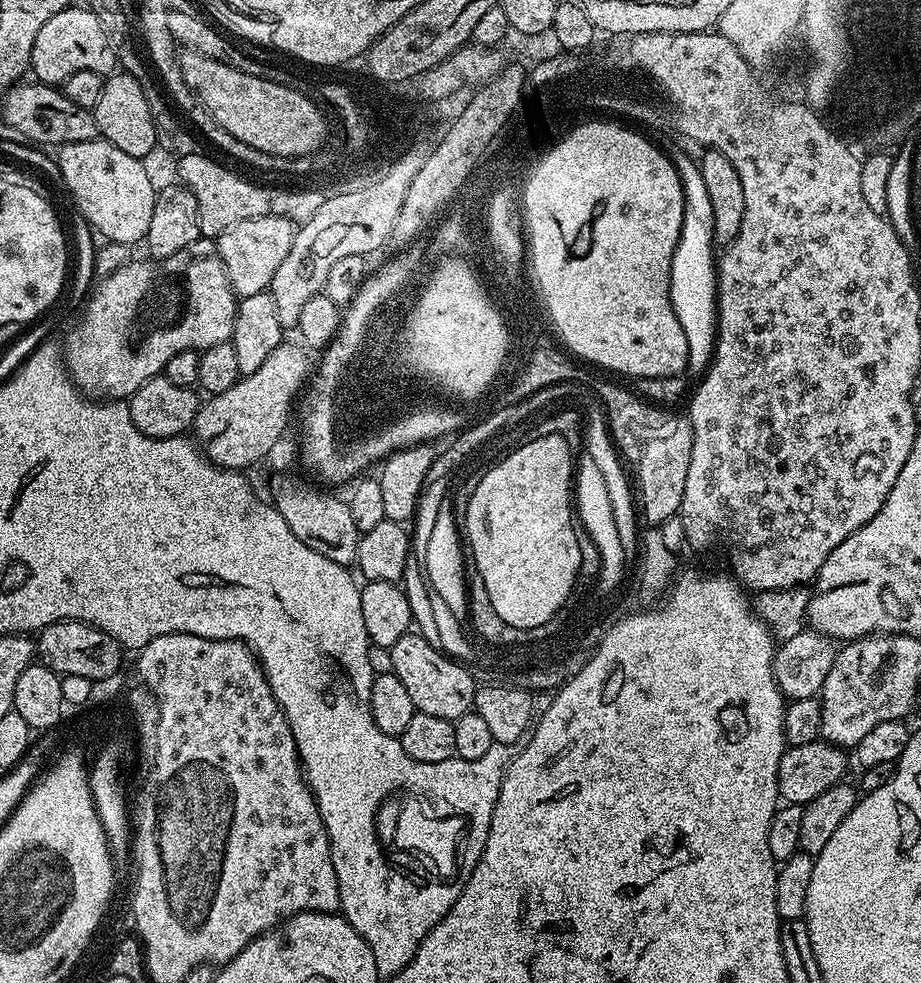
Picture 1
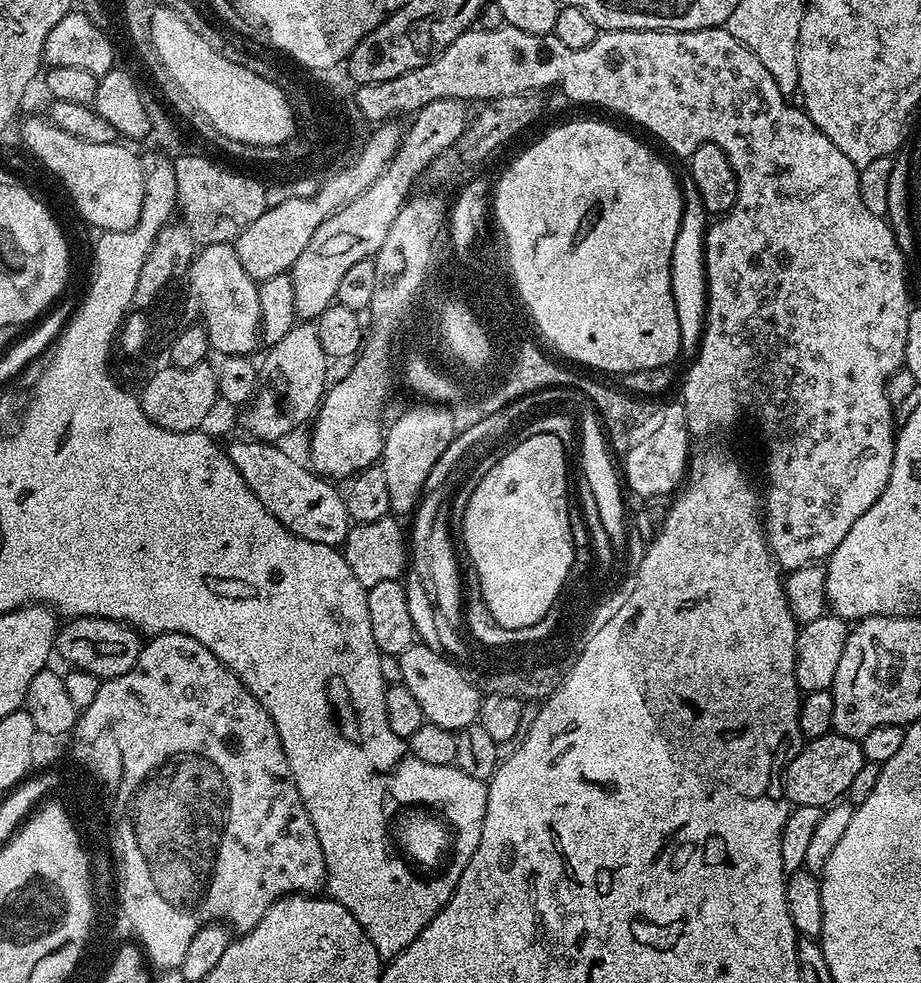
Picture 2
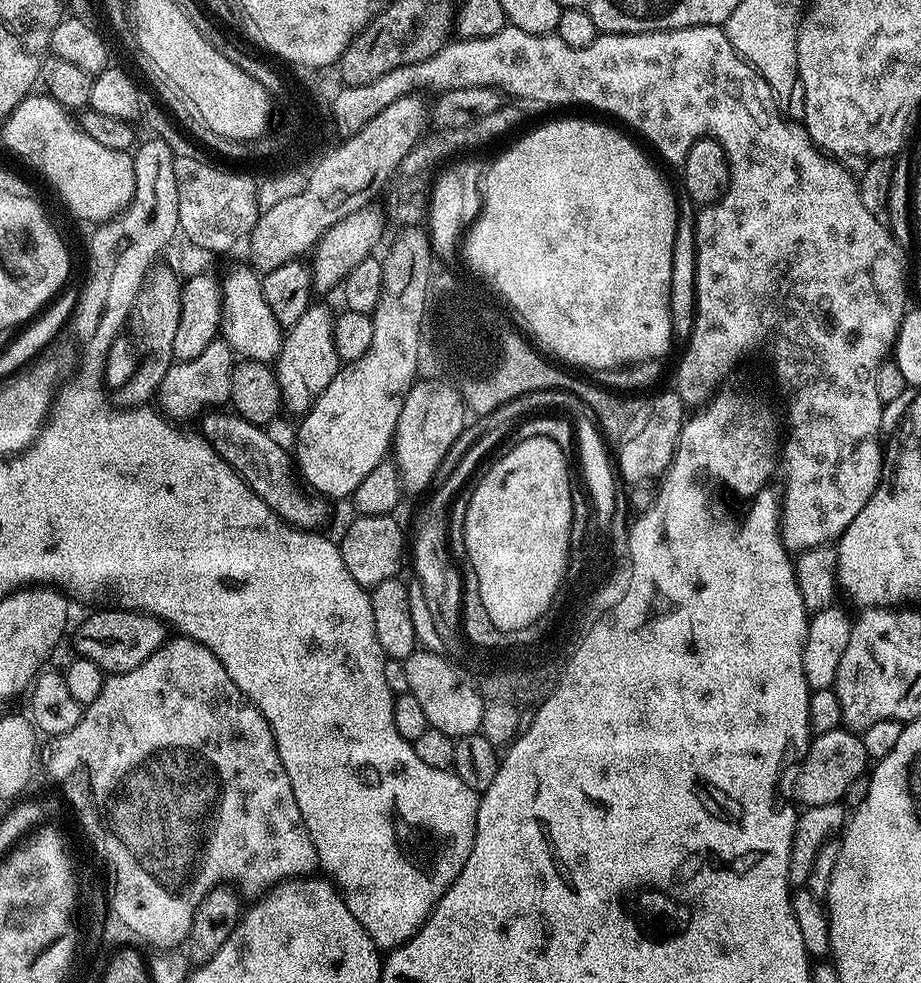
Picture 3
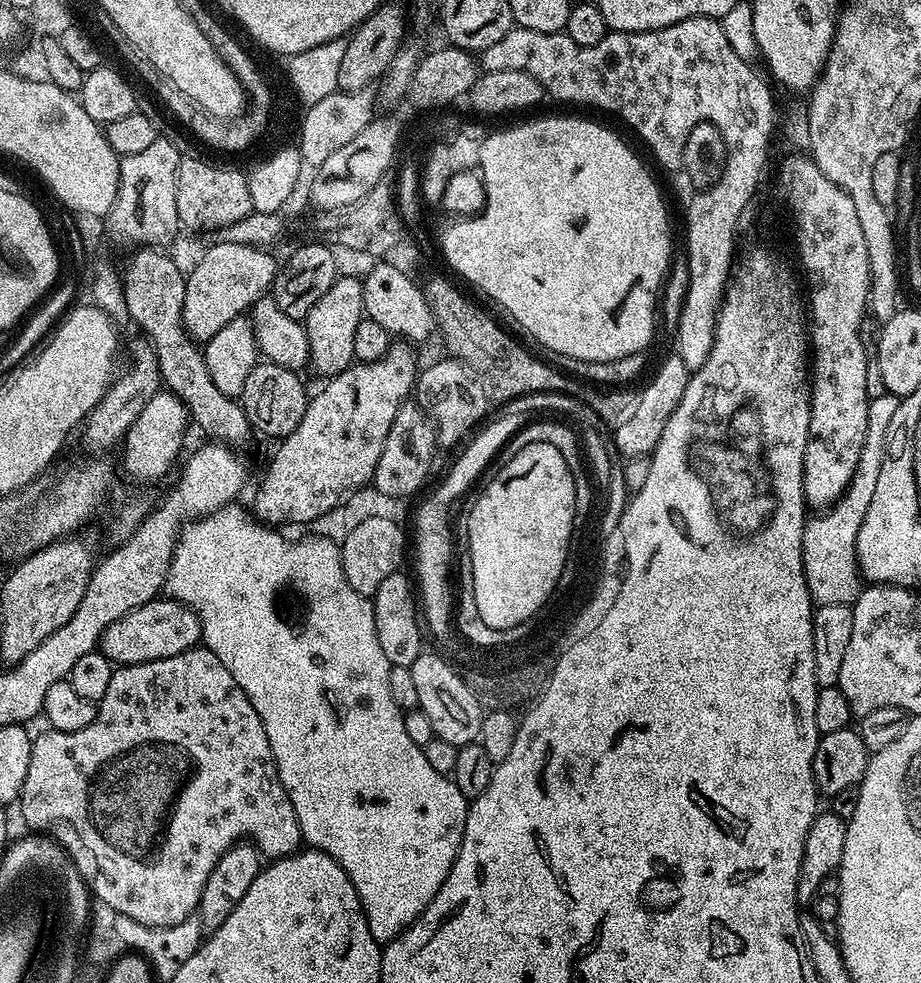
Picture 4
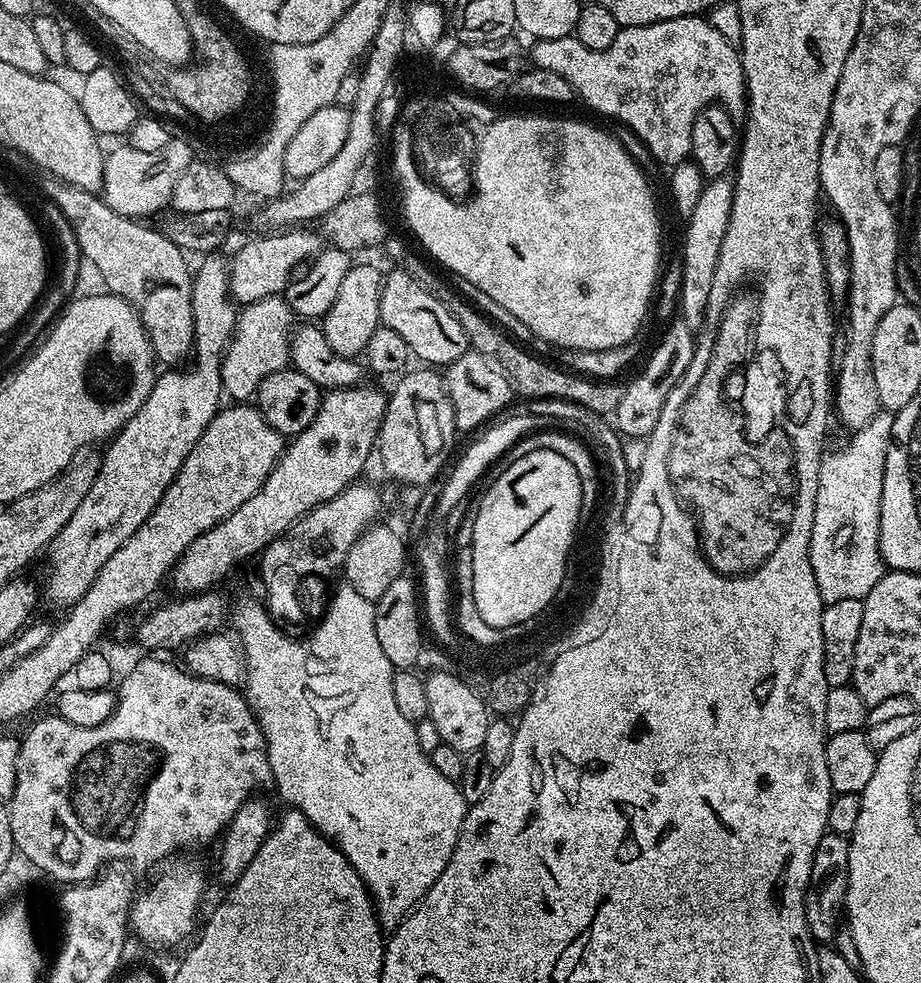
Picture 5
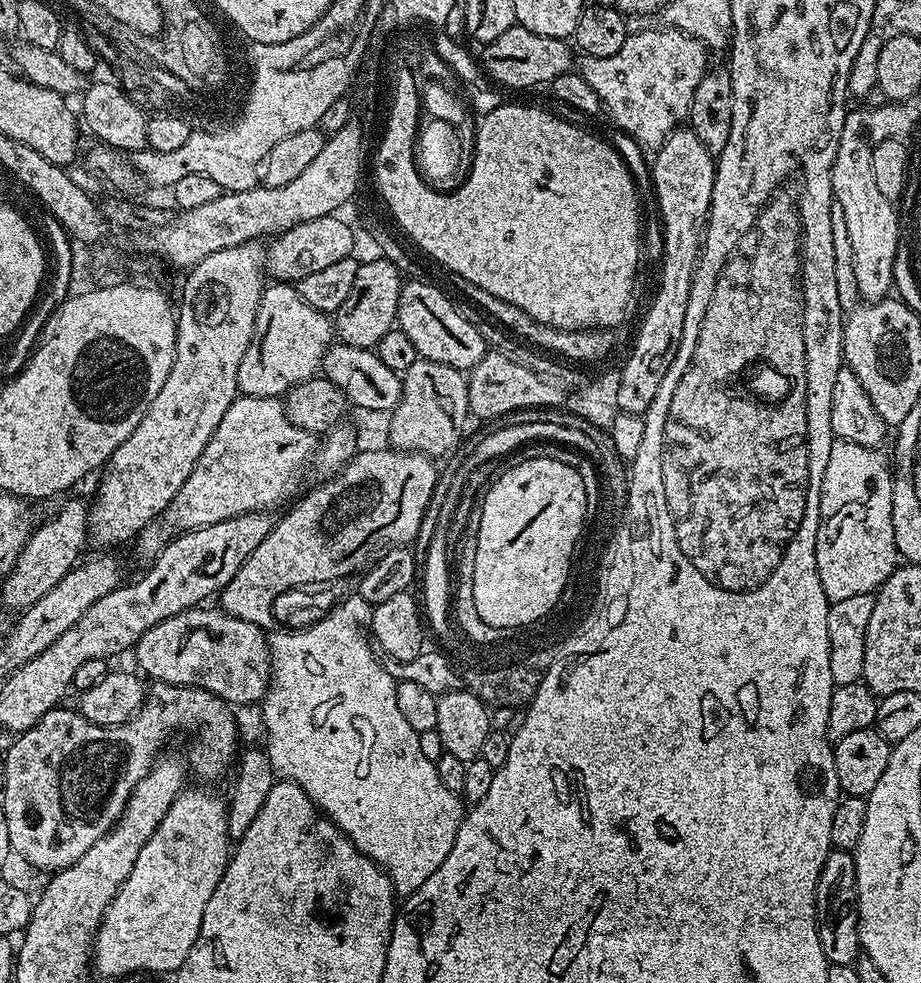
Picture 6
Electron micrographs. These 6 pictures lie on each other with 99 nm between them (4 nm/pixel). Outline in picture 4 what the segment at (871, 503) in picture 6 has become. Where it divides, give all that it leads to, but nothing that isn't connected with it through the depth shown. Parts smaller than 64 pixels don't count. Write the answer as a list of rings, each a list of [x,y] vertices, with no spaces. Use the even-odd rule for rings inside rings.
[[[887,394],[873,395],[868,402],[866,418],[866,442],[862,446],[862,454],[858,458],[858,470],[850,482],[850,486],[831,508],[821,511],[807,521],[802,534],[802,566],[809,594],[817,605],[842,606],[855,604],[862,591],[862,577],[856,547],[858,532],[862,530],[862,520],[866,518],[866,506],[874,495],[874,486],[878,483],[878,474],[882,471],[884,447],[888,441],[890,421],[894,418],[894,410],[898,410],[901,397]]]

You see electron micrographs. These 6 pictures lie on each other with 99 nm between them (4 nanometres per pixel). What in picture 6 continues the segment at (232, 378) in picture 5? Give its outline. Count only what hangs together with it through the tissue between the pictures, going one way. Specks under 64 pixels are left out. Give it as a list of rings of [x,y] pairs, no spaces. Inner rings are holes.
[[[272,282],[265,287],[256,315],[256,330],[246,354],[242,354],[242,366],[238,366],[241,396],[283,397],[293,386],[323,369],[326,350],[334,343],[334,324],[329,313],[314,310],[301,298],[299,287],[288,282]]]

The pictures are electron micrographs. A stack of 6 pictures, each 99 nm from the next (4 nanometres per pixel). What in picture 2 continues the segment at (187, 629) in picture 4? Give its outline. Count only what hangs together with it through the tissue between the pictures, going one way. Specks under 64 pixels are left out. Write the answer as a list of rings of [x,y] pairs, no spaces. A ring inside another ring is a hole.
[[[77,616],[59,625],[54,652],[72,668],[81,668],[101,678],[126,674],[138,662],[142,647],[141,633],[120,620],[97,616]]]

